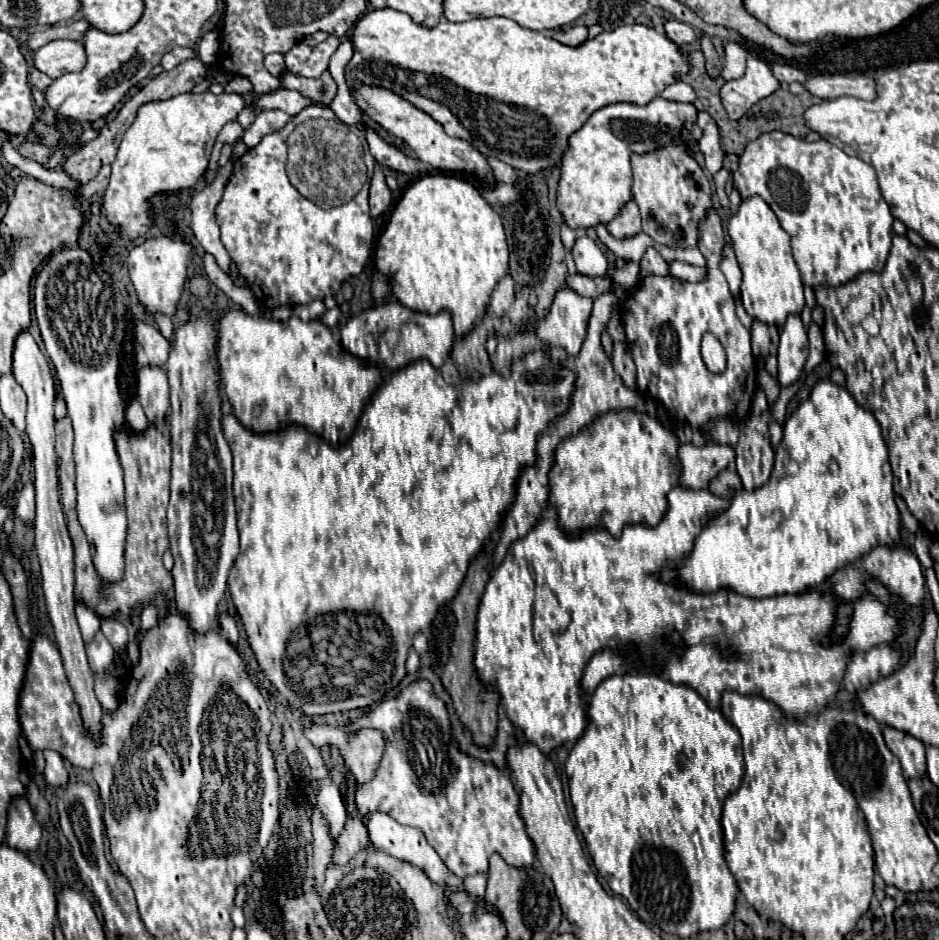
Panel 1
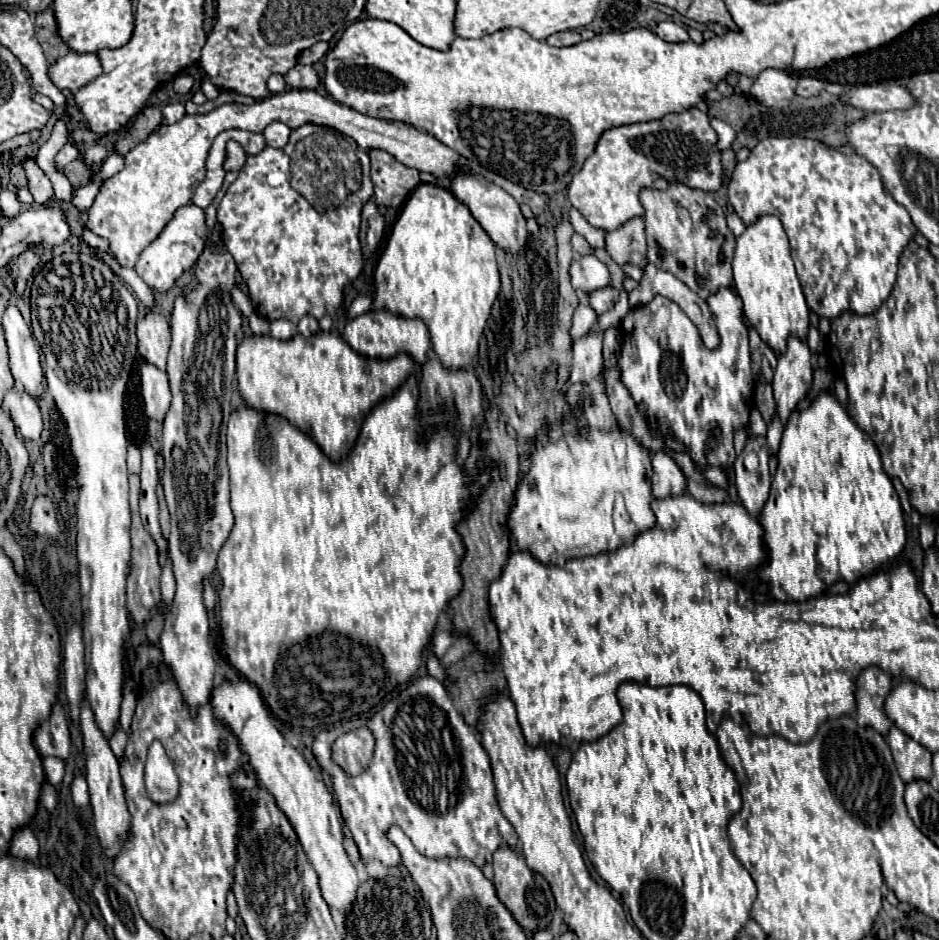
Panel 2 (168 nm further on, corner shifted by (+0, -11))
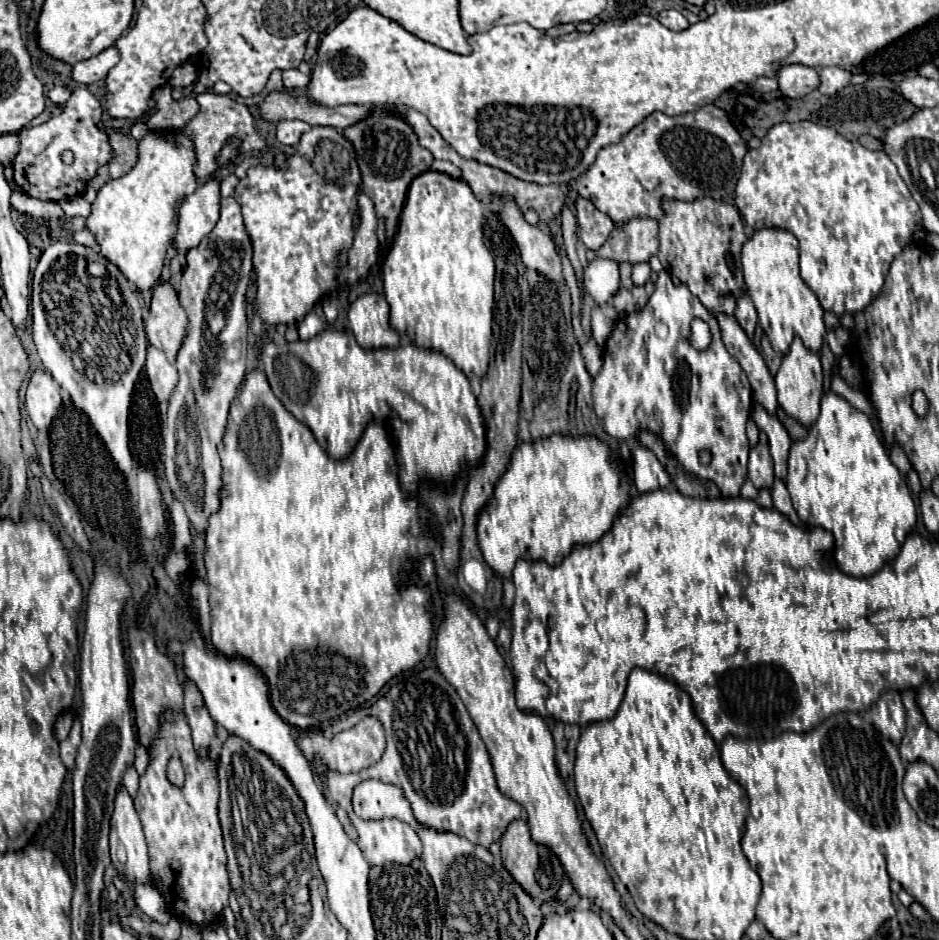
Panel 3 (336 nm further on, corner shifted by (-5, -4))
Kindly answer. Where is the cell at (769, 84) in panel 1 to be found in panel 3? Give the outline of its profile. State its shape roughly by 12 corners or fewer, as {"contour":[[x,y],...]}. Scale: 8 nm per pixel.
{"contour":[[806,65],[778,71],[786,97],[804,97],[818,89],[820,75]]}

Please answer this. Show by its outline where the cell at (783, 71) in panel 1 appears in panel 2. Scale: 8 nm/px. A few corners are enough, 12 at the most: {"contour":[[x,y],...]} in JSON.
{"contour":[[799,78],[795,94],[815,96],[823,90],[817,78]]}

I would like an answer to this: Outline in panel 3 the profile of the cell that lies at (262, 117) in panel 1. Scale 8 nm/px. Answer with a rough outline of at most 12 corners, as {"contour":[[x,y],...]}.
{"contour":[[292,119],[278,123],[280,143],[296,147],[312,125]]}

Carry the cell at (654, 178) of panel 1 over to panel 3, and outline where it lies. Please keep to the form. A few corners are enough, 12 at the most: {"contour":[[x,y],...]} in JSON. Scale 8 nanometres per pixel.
{"contour":[[710,197],[664,201],[658,259],[734,315],[744,221]]}

